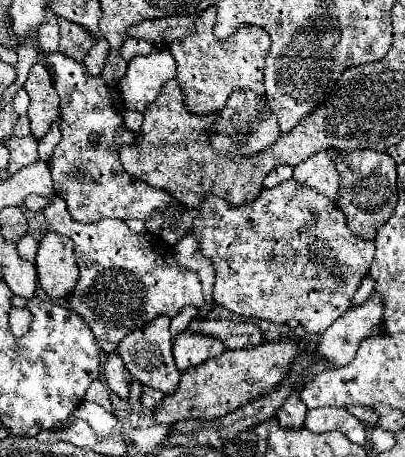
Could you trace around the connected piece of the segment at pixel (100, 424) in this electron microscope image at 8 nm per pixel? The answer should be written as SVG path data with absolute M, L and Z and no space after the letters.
M83 401L83 403L73 411L71 417L73 417L73 419L87 421L89 425L93 427L93 431L97 433L99 439L107 437L107 435L113 431L115 423L117 423L117 419L115 419L113 413L107 413L104 408L95 405L95 403L89 403L89 401Z

